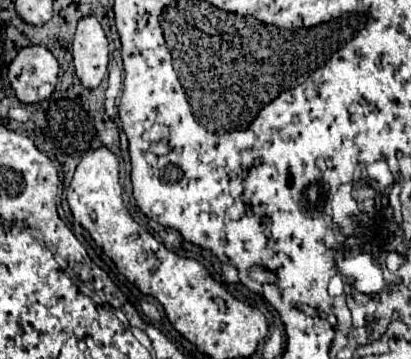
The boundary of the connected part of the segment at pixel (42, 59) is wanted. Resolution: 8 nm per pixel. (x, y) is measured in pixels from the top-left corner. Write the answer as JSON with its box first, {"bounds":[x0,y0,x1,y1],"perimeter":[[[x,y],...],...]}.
{"bounds":[8,46,58,104],"perimeter":[[[46,46],[22,48],[8,66],[8,80],[22,104],[50,98],[58,82],[58,62]]]}

